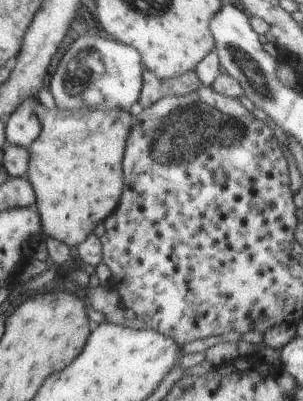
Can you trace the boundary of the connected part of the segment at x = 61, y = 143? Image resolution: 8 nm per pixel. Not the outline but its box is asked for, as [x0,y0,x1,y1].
[26,97,137,251]

